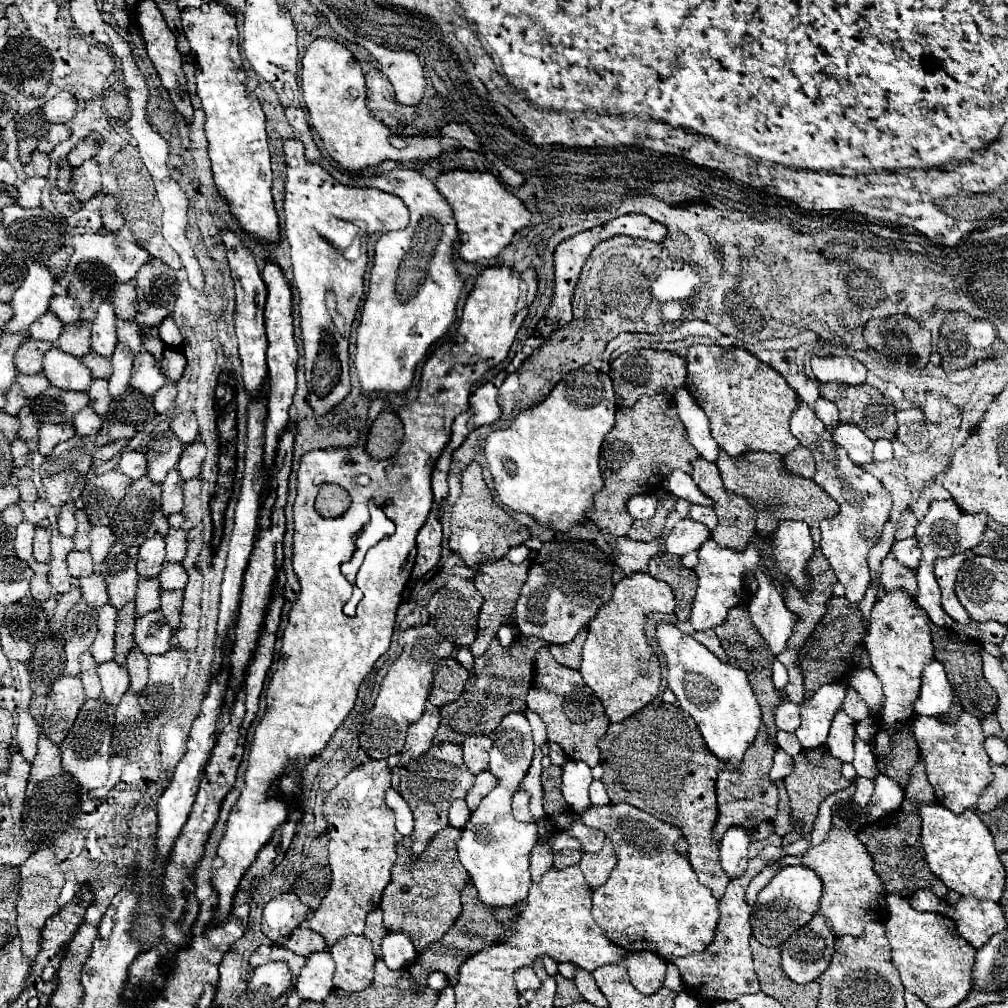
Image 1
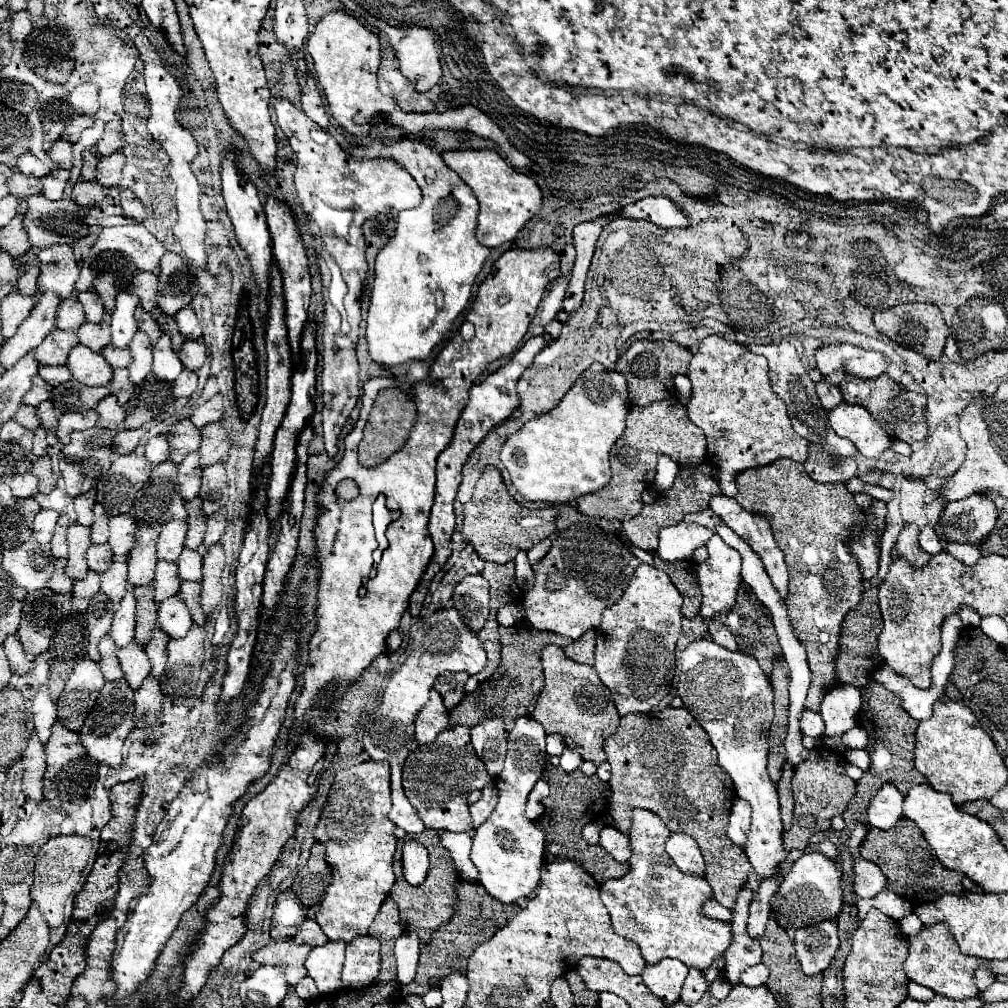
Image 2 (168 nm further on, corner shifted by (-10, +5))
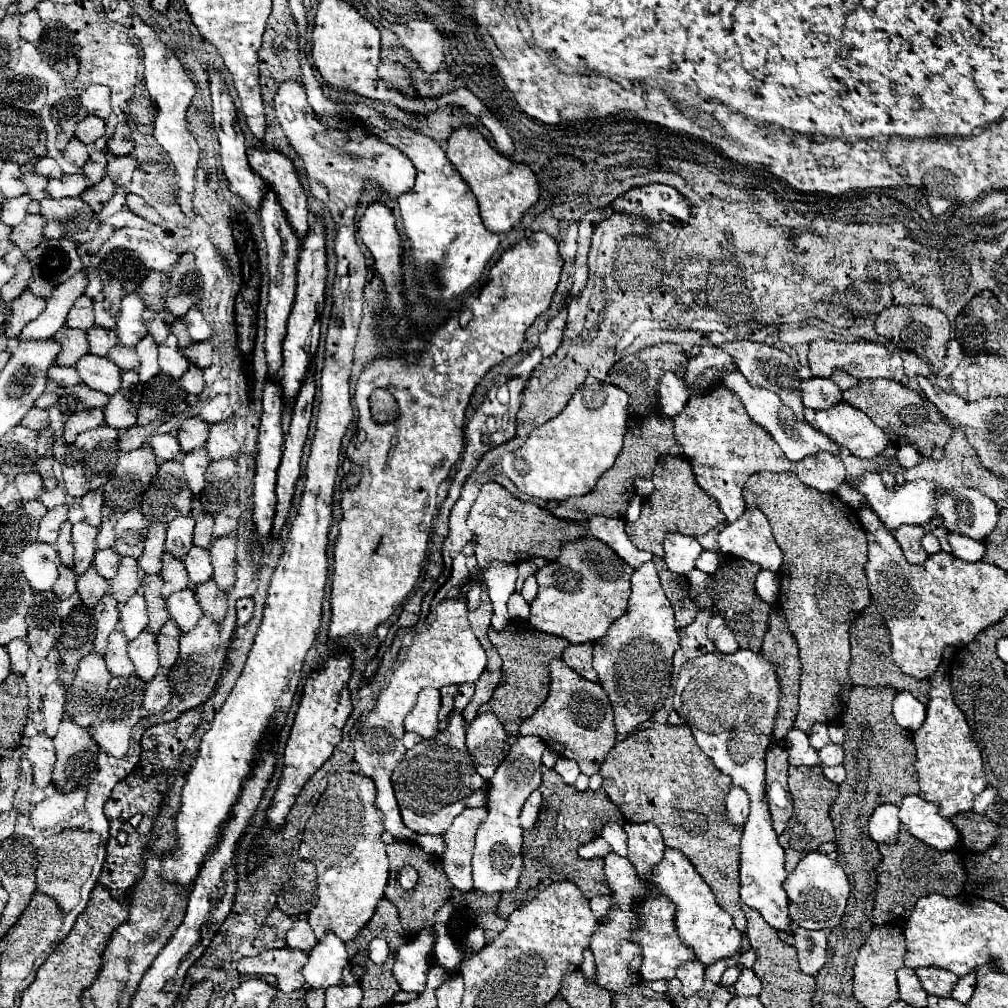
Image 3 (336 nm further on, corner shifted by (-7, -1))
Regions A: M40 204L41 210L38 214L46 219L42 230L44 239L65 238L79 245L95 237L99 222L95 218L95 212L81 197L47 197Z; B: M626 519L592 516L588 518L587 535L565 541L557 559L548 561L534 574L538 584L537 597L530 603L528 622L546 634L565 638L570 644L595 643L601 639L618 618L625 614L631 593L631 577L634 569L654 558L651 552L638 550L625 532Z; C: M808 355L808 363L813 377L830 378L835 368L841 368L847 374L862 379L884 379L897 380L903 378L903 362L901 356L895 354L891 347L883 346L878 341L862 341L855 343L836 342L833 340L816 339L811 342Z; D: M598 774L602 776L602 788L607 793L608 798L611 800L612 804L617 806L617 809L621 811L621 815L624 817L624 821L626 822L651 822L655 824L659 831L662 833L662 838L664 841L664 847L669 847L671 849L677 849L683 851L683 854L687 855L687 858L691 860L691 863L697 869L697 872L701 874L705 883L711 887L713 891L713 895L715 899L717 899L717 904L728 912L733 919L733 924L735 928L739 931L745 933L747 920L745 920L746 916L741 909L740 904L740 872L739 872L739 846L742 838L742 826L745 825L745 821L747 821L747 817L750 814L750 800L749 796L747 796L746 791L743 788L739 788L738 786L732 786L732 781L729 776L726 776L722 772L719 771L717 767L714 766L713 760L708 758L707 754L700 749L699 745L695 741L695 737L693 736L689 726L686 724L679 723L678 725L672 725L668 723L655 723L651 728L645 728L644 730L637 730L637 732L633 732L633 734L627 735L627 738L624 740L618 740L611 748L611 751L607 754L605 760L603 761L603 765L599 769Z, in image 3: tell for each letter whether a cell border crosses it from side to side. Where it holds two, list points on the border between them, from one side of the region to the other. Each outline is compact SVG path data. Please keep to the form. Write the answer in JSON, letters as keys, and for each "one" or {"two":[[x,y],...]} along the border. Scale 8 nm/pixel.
{"A":"one","B":{"two":[[587,534],[596,537],[600,541],[604,541],[633,569]]},"C":"one","D":{"two":[[731,784],[724,804],[726,818],[732,825],[741,827]]}}

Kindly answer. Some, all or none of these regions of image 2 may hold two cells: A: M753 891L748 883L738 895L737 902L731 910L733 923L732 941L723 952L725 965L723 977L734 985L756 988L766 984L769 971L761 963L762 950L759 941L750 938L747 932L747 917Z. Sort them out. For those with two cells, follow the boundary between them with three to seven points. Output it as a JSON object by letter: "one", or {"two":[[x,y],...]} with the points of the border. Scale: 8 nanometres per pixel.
{"A":{"two":[[760,963],[750,965],[738,977],[738,983]]}}

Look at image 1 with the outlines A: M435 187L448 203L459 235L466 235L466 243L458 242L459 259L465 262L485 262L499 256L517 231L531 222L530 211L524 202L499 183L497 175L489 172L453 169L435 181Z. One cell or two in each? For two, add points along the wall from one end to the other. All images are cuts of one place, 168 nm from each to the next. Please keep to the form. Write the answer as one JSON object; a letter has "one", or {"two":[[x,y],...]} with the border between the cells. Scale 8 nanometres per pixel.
{"A":"one"}

